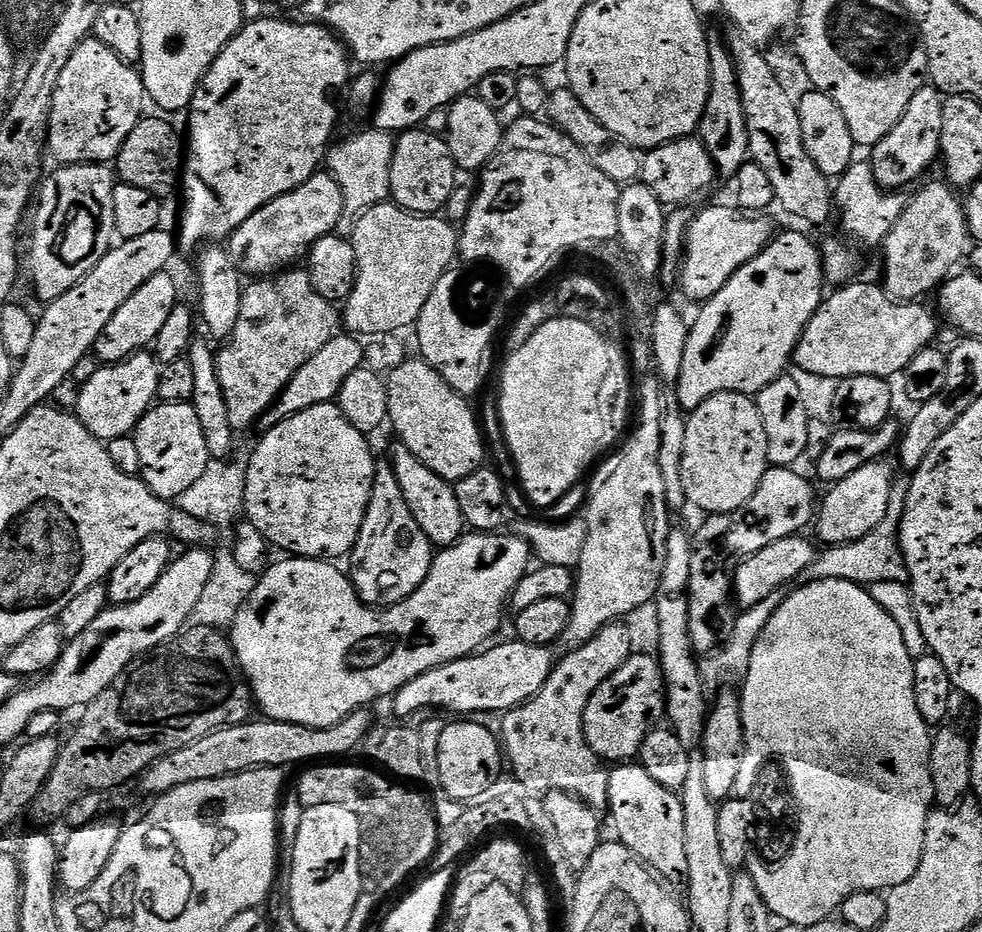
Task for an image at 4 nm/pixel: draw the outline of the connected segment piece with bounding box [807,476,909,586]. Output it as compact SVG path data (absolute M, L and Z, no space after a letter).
M897 477L890 490L889 505L886 506L886 515L879 525L864 539L850 544L833 545L823 549L816 557L815 562L808 568L807 575L814 580L839 580L854 582L861 586L871 586L878 582L908 581L908 568L905 558L901 554L899 531L902 514L905 513L906 495L909 493L909 479Z

